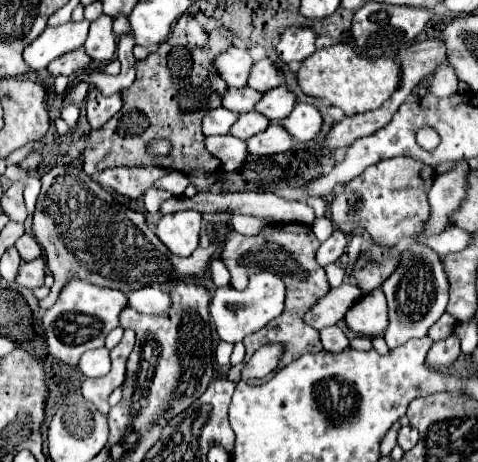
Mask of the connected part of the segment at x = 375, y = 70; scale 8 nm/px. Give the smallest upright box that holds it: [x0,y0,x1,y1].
[297,43,399,115]

